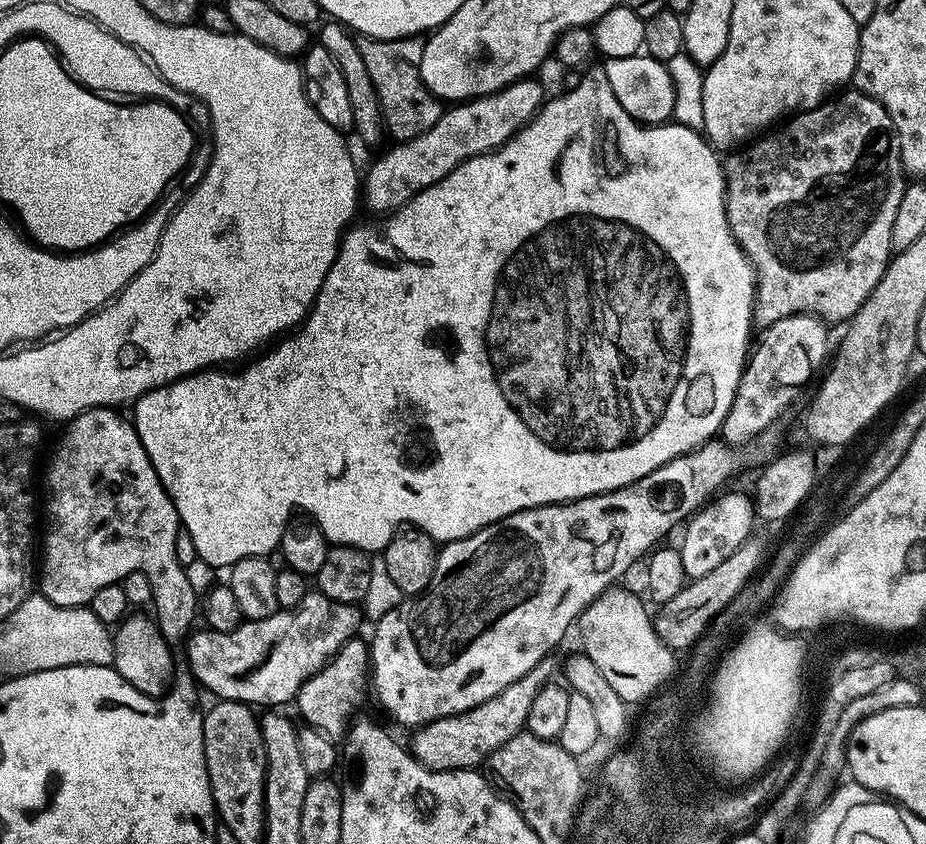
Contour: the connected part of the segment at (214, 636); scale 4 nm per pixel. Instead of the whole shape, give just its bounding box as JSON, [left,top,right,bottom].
[186,590,362,706]

